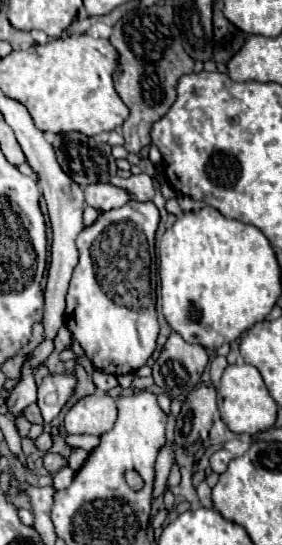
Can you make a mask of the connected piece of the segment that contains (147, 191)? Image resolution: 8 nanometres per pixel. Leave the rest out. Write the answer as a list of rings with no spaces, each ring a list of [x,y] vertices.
[[[146,173],[130,175],[128,179],[122,179],[122,177],[116,175],[116,177],[110,179],[110,183],[124,189],[124,191],[128,191],[130,197],[136,199],[136,201],[150,201],[154,197],[154,181]]]

